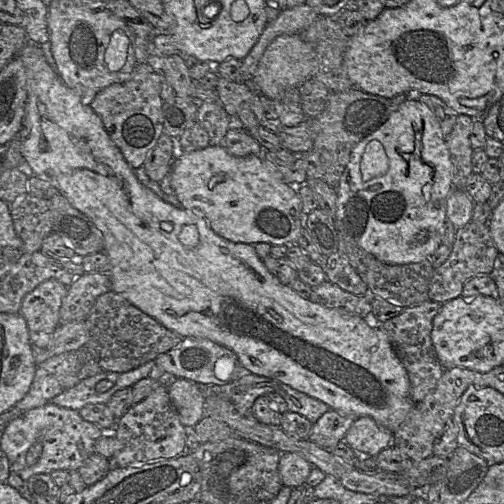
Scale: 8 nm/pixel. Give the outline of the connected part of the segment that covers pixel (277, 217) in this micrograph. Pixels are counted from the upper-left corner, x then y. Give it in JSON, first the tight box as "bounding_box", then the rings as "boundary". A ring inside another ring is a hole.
{"bounding_box":[171,145,307,245],"boundary":[[[209,145],[176,157],[171,165],[171,174],[175,196],[183,207],[202,211],[211,229],[222,238],[251,245],[296,245],[304,228],[304,217],[307,217],[302,212],[298,187],[286,183],[282,174],[267,163],[263,156],[237,157],[230,154],[223,145]]]}

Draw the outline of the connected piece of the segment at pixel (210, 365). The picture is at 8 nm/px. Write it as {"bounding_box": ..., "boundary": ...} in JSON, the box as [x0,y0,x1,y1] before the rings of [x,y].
{"bounding_box":[154,337,238,385],"boundary":[[[185,337],[174,349],[154,361],[170,378],[184,378],[197,384],[224,385],[229,382],[216,377],[216,365],[225,356],[238,361],[235,354],[215,342],[200,337]]]}

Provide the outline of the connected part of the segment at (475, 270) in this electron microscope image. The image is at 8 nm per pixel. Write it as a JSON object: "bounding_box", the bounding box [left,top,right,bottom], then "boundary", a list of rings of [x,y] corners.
{"bounding_box":[429,221,498,304],"boundary":[[[470,221],[457,228],[449,257],[442,265],[434,268],[429,284],[429,300],[443,304],[461,296],[466,281],[477,275],[490,274],[493,271],[498,253],[487,224]]]}

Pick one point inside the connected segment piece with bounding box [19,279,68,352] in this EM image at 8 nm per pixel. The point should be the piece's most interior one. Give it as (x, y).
(40, 308)

